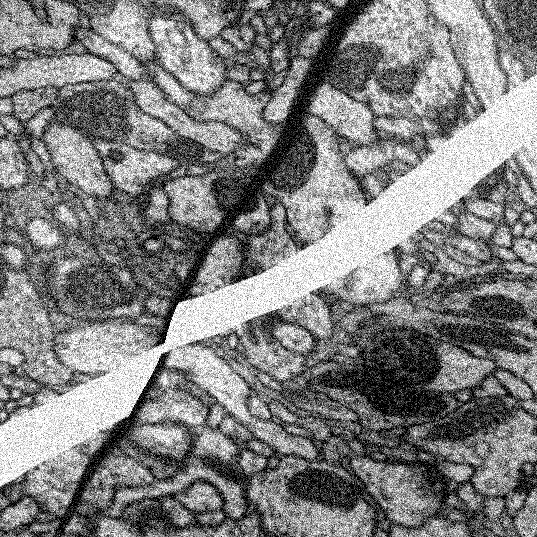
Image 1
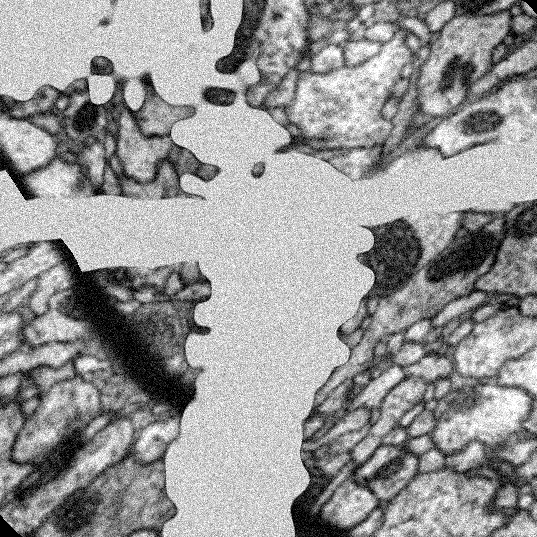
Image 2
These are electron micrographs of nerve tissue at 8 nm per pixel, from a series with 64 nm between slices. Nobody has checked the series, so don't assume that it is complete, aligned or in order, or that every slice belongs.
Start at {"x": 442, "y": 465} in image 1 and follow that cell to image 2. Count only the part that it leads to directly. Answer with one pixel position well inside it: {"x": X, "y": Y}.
{"x": 531, "y": 305}

